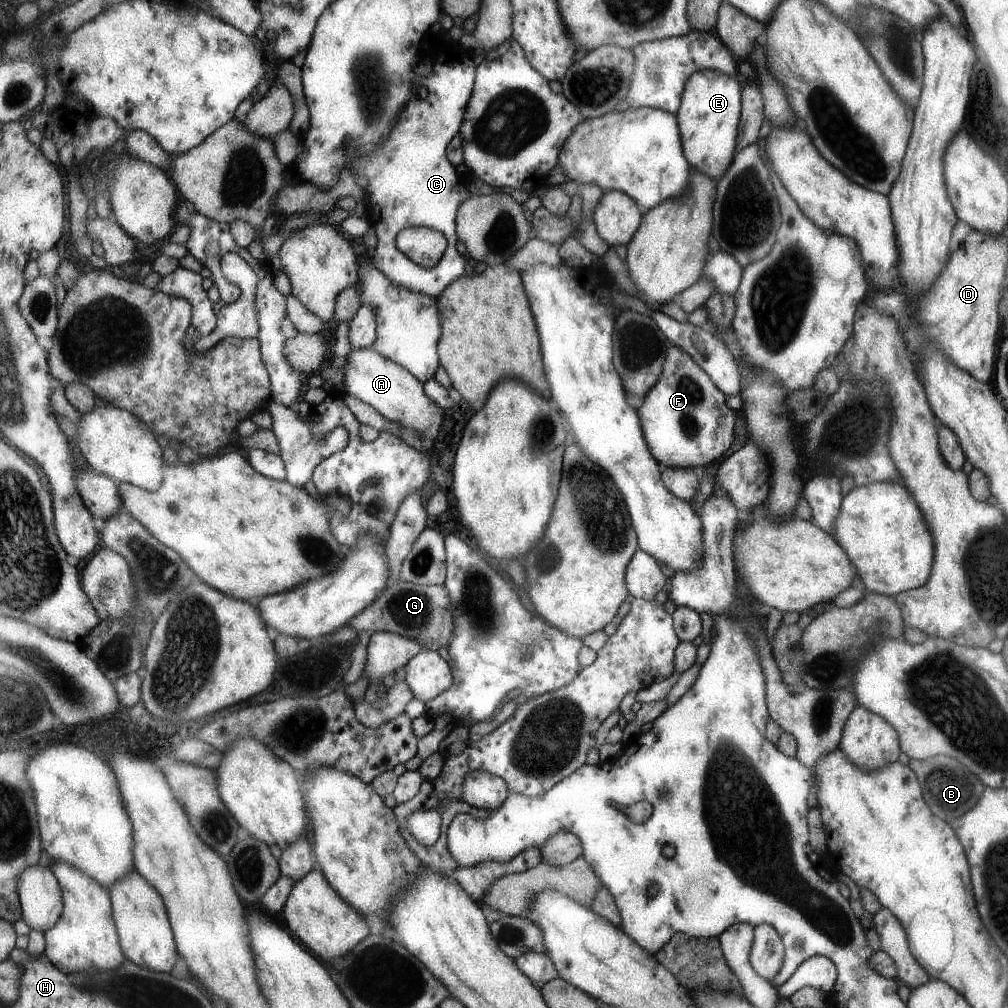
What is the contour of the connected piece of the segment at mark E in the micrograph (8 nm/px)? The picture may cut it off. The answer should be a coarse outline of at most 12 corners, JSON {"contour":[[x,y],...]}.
{"contour":[[699,69],[675,118],[686,161],[717,181],[735,154],[737,78]]}

